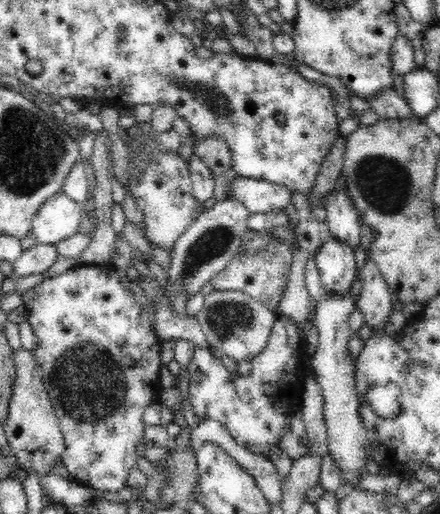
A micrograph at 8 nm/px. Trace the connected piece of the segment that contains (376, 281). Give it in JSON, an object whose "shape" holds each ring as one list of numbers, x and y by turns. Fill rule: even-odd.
{"shape":[[369,258,369,261,366,260,362,269,361,293,356,305,363,312,364,322,369,324,372,330,375,328,383,328,388,322,389,315,393,311,391,294,392,291,389,290,389,286,387,286,387,282,385,282,385,278,383,278,383,274,378,268,377,263,371,258]]}

